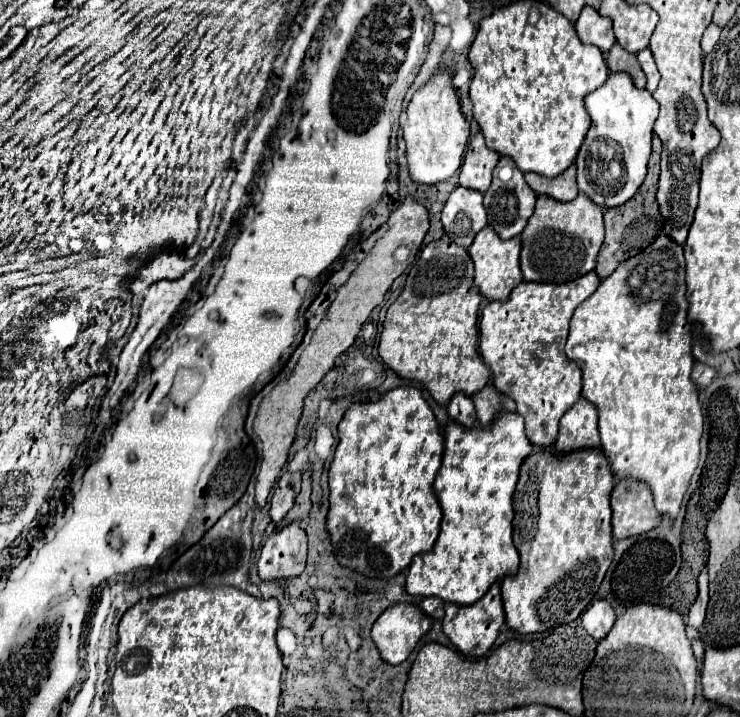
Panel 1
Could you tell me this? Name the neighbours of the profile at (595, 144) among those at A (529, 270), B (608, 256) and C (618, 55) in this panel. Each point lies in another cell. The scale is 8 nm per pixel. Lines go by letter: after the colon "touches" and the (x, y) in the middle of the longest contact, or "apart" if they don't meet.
A: touches (591, 200)
B: touches (643, 180)
C: touches (630, 76)

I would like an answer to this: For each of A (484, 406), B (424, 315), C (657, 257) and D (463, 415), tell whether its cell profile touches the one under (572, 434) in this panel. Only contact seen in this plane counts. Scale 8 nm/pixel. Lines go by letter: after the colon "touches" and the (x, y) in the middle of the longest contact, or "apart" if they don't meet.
A: apart
B: apart
C: touches (597, 418)
D: apart

